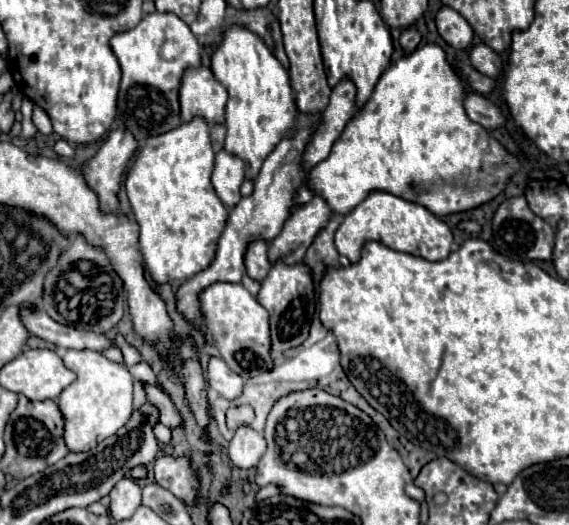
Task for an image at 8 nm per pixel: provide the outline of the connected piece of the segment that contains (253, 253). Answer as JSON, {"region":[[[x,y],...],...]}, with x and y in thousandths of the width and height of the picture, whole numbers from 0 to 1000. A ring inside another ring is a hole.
{"region":[[[443,459],[436,467],[436,478],[432,478],[432,516],[436,516],[436,528],[446,531],[446,535],[460,535],[467,531],[471,516],[475,516],[475,497],[471,497],[471,482],[467,482],[467,463],[464,459]]]}

